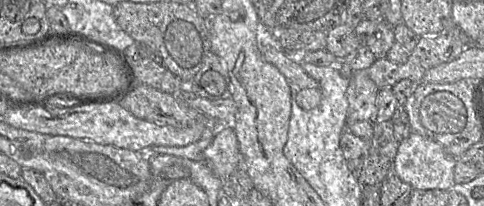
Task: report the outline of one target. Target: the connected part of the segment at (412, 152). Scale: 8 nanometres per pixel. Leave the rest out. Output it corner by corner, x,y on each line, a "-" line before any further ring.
416,132
400,142
392,161
392,173
409,184
414,190
451,190
454,183
454,168
457,158
449,155
441,145

